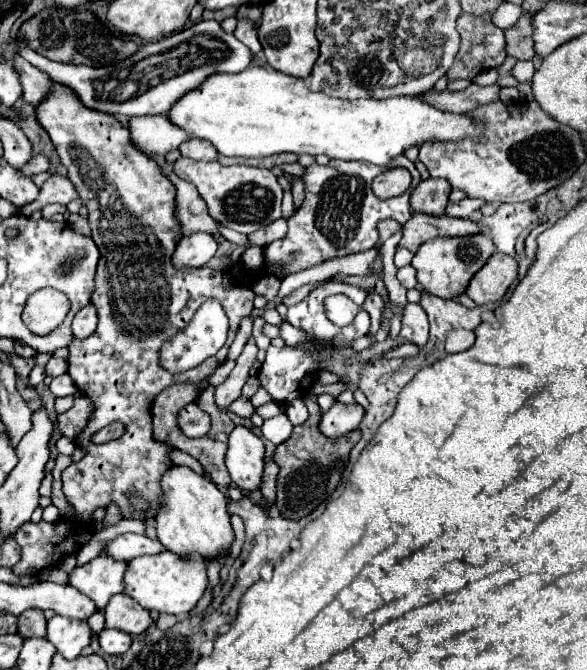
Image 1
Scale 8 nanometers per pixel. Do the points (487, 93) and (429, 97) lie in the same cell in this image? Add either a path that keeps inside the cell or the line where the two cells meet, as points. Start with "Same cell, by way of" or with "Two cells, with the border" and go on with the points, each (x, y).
Same cell, by way of (458, 98)

